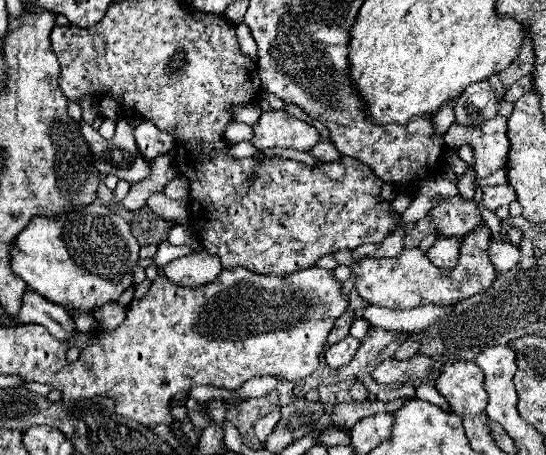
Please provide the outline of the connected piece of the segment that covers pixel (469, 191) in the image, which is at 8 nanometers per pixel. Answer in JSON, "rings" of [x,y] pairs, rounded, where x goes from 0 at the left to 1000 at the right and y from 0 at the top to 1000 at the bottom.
{"rings":[[[859,367],[859,371],[855,371],[855,380],[852,380],[852,385],[841,393],[841,402],[837,402],[841,429],[844,429],[848,437],[866,442],[866,433],[870,433],[870,411],[866,411],[866,398],[870,398],[870,376],[866,376],[866,367]]]}

